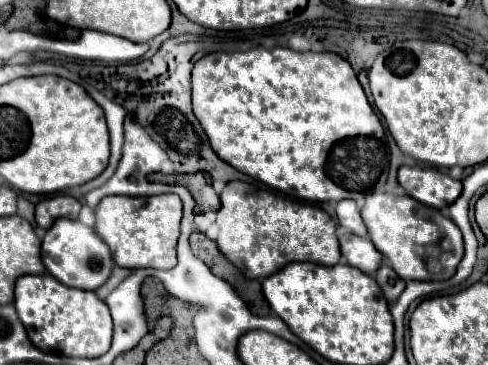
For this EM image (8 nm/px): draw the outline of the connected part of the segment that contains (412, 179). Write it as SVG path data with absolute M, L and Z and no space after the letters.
M400 167L398 181L412 199L436 209L452 205L462 191L460 181L446 173L422 167Z

